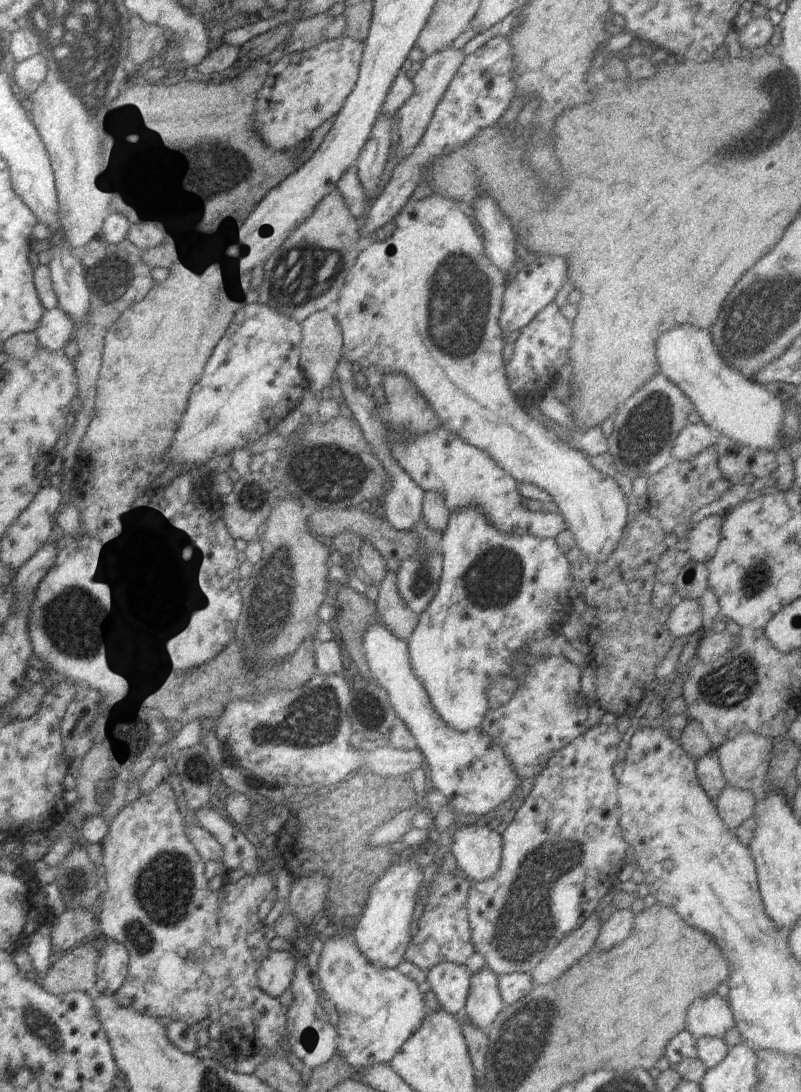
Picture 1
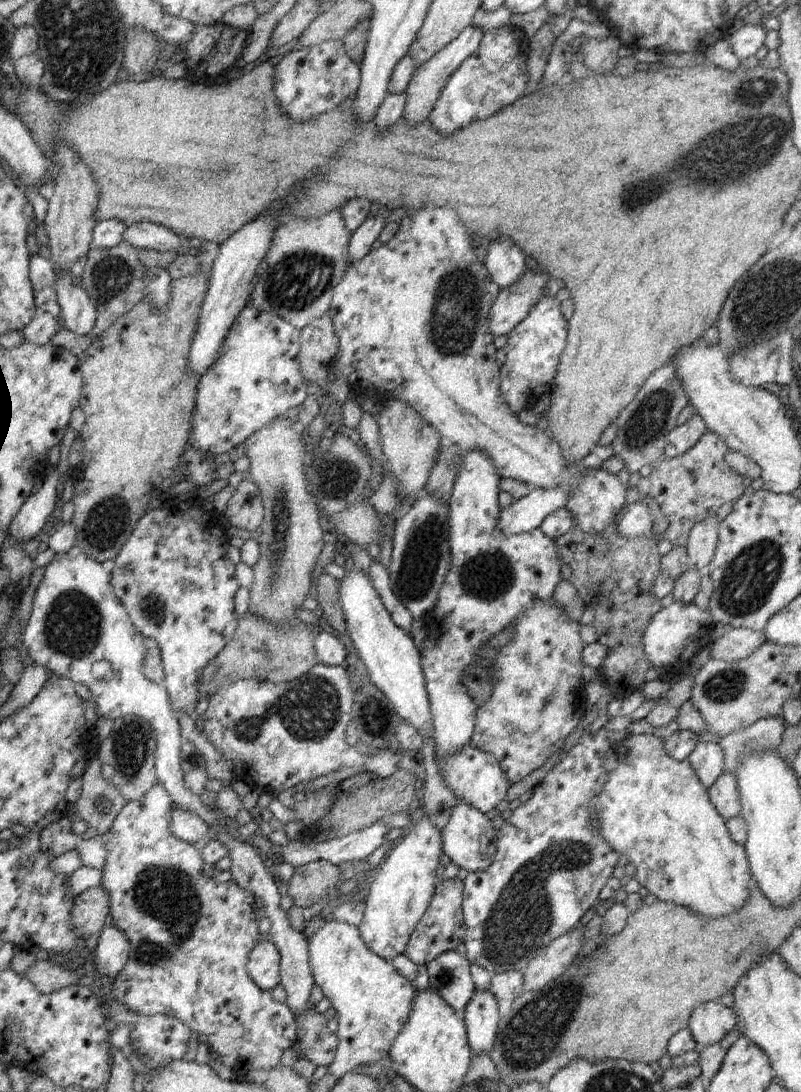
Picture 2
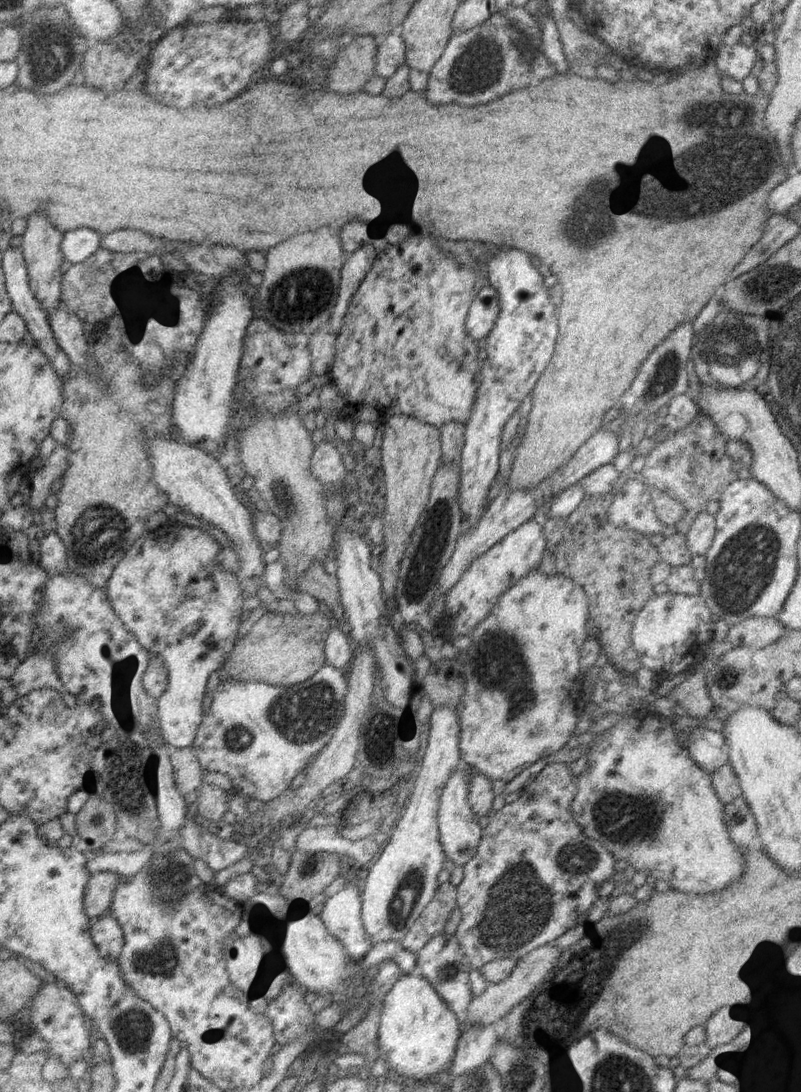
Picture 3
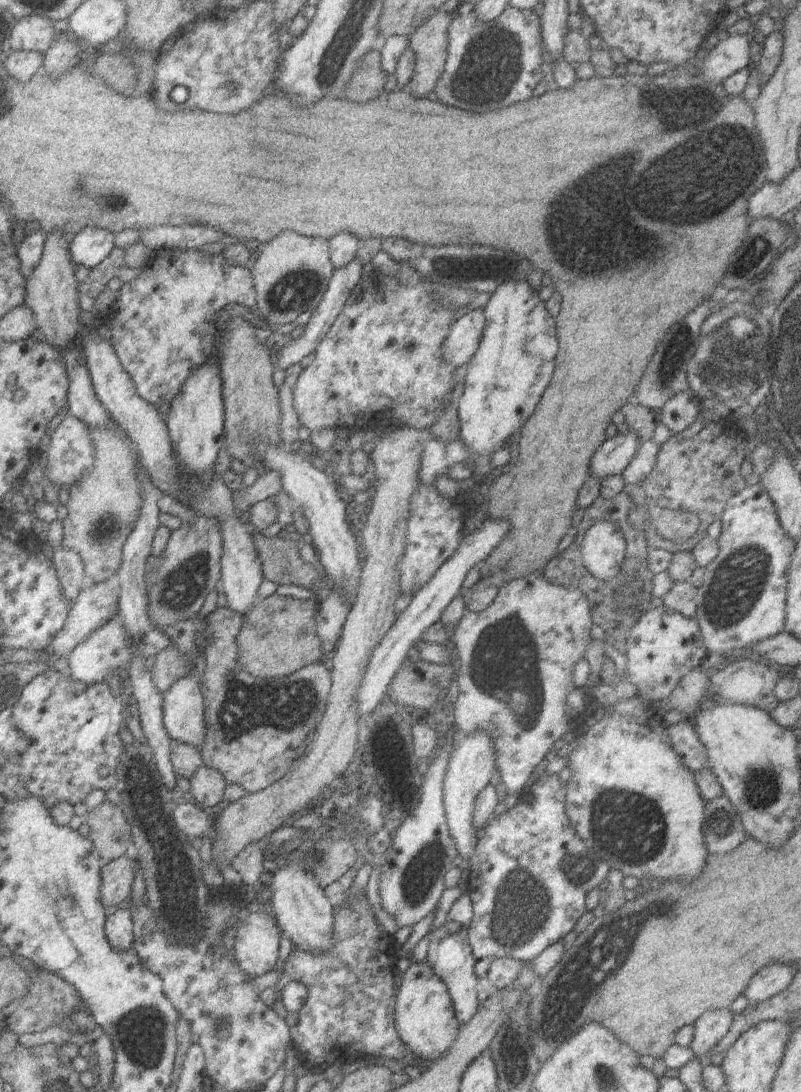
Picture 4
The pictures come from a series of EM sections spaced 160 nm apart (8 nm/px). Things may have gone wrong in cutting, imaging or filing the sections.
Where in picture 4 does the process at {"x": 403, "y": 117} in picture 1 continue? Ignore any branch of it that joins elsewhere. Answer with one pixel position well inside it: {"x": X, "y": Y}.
{"x": 495, "y": 2}

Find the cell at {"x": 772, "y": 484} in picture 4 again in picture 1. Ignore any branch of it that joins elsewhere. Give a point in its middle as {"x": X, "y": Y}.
{"x": 727, "y": 401}

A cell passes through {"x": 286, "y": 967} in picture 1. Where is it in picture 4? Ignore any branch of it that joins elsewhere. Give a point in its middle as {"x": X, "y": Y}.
{"x": 257, "y": 943}

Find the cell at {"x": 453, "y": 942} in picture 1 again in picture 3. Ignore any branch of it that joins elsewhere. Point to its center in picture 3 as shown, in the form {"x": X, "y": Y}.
{"x": 435, "y": 918}

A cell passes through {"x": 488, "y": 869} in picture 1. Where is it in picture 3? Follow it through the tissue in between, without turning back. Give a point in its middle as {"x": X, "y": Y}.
{"x": 459, "y": 831}

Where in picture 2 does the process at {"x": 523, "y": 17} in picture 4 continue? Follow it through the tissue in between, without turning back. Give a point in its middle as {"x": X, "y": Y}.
{"x": 497, "y": 75}

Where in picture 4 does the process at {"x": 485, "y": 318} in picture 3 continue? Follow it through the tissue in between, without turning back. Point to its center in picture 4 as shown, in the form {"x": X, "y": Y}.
{"x": 463, "y": 341}

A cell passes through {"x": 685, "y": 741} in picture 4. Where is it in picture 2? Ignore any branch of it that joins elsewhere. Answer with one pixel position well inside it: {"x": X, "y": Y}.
{"x": 707, "y": 760}

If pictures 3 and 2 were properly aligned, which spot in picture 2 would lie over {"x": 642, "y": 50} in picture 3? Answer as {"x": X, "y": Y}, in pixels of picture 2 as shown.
{"x": 645, "y": 41}

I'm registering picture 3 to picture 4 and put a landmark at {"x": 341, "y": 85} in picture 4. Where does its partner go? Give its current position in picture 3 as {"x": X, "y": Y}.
{"x": 337, "y": 83}

